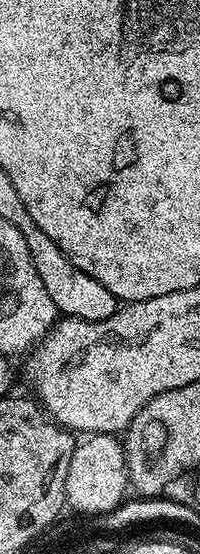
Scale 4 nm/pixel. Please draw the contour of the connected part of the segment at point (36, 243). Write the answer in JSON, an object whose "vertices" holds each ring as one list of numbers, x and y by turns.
{"vertices":[[29,225,29,229,25,229,23,239,27,239,27,251,31,251,35,275,39,275,51,303,55,303,61,317,98,321,111,319,111,315,117,313,119,308,117,297,111,295,111,291,107,291,107,287,99,283,99,279,91,279,87,271,79,271,79,267,75,267,75,263,71,263,71,259,67,259,67,255,63,255,63,251,59,251,59,247,55,247,53,240,44,231,39,231,37,225]]}

